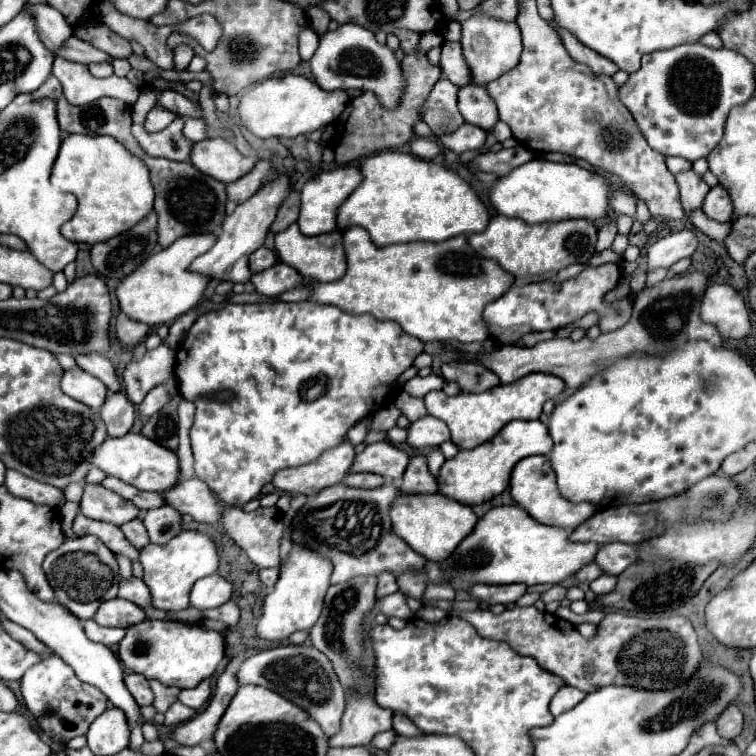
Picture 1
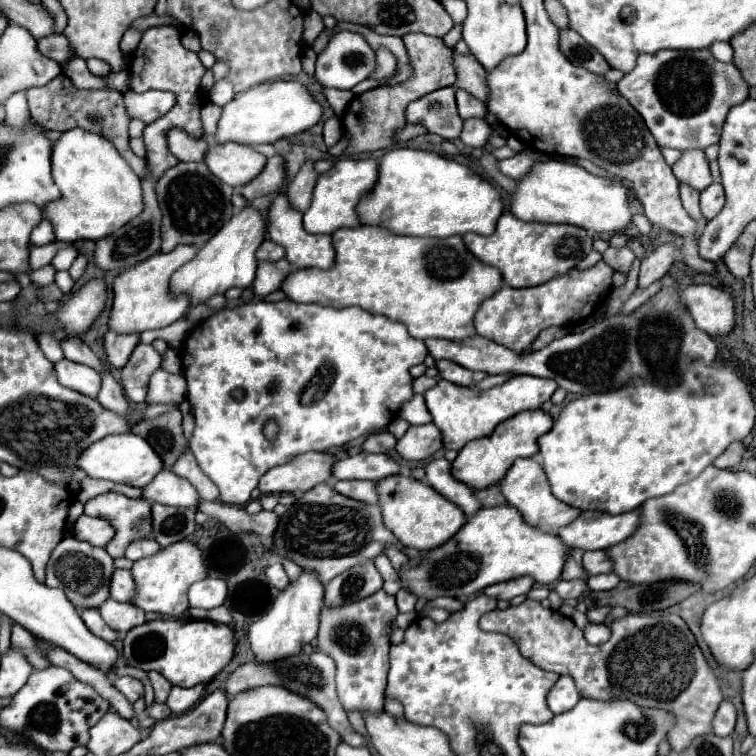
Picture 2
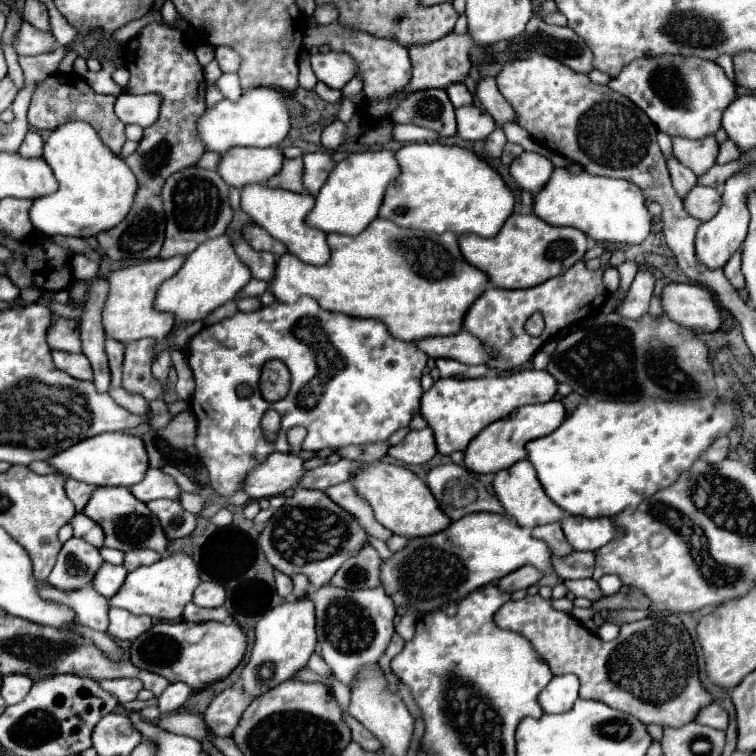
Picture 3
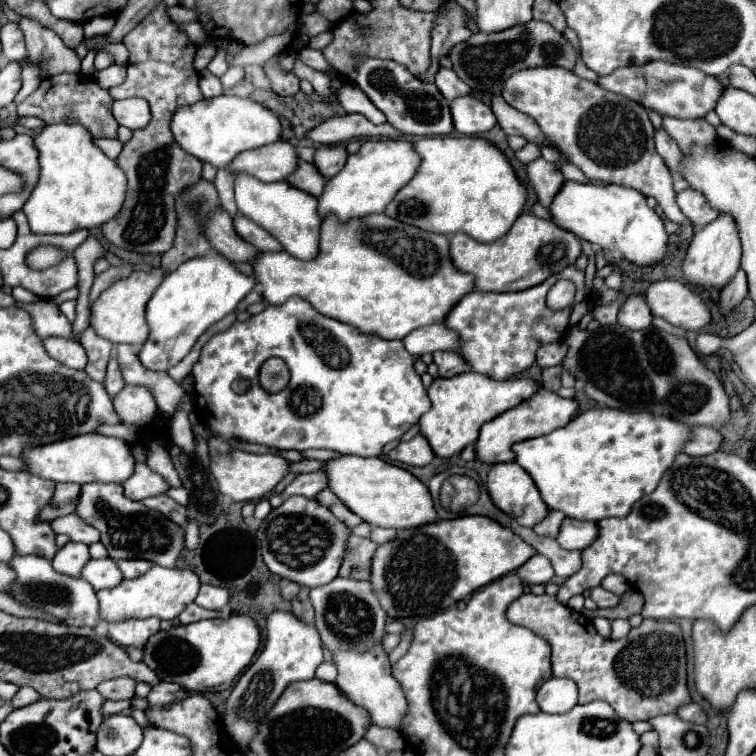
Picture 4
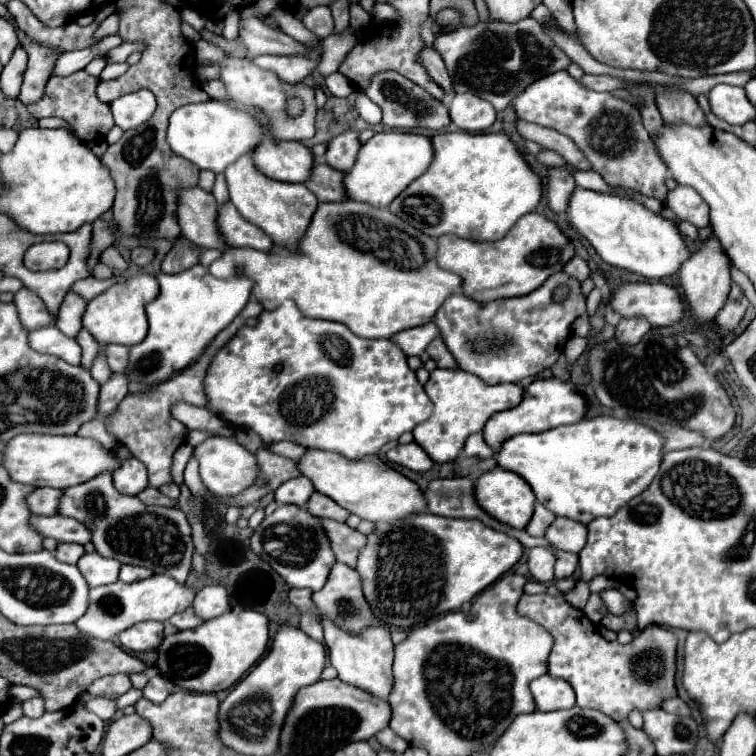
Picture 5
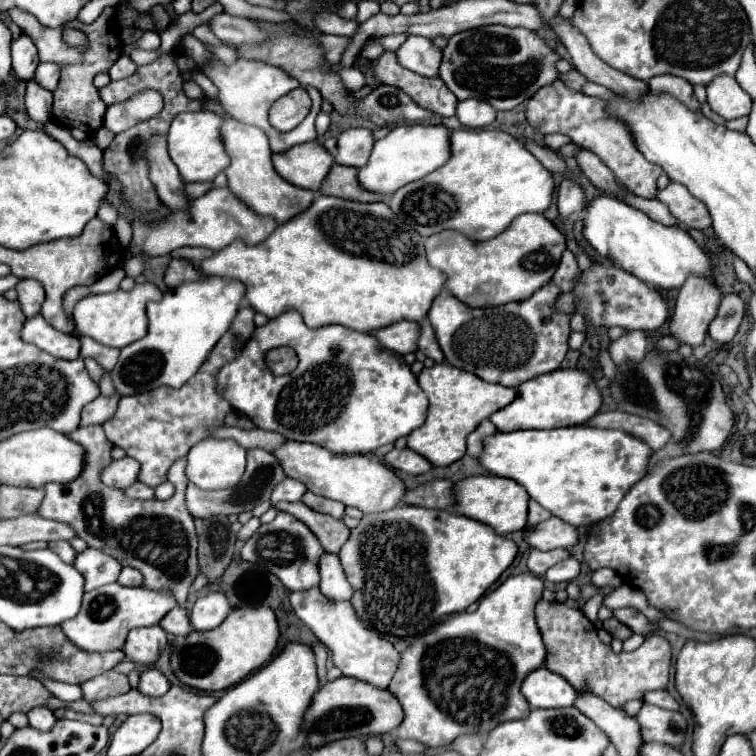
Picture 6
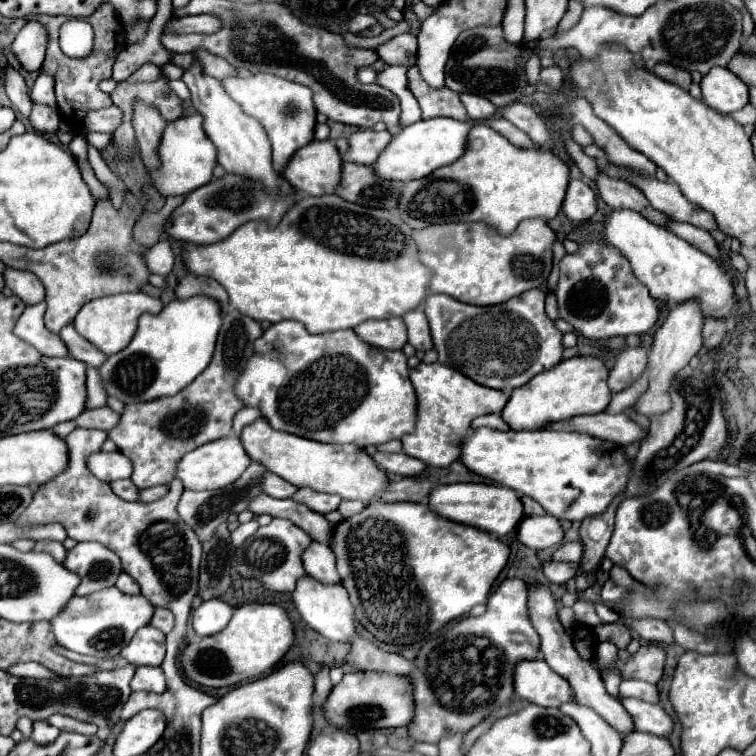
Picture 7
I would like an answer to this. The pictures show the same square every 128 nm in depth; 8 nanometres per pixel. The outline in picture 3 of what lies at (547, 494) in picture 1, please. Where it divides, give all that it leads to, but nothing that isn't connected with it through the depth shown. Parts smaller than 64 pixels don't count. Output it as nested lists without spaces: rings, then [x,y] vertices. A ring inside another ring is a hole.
[[[520,460],[516,462],[514,466],[506,468],[506,470],[500,470],[496,472],[494,476],[494,492],[496,492],[496,498],[504,504],[506,512],[520,524],[520,526],[526,526],[526,528],[536,528],[536,526],[542,526],[542,524],[548,524],[548,522],[556,522],[562,518],[562,510],[552,504],[552,500],[548,500],[548,496],[544,494],[538,478],[536,478],[536,470],[532,468],[532,464],[528,460]]]

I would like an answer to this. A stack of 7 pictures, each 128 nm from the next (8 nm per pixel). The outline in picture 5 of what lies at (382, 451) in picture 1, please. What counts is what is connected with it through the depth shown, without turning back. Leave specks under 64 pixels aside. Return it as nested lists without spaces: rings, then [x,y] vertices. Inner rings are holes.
[[[296,476],[296,478],[284,482],[274,492],[274,500],[276,500],[276,504],[296,504],[302,508],[308,502],[308,498],[312,496],[312,492],[314,492],[312,482],[304,476]]]

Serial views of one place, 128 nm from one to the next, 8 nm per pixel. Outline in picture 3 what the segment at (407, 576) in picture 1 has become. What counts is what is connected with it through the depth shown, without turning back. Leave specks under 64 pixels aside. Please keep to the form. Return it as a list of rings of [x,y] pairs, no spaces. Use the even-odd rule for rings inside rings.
[[[348,482],[336,484],[336,486],[332,486],[332,488],[326,490],[326,496],[328,496],[330,500],[334,500],[336,504],[340,504],[340,508],[344,508],[348,514],[356,516],[356,520],[360,520],[360,526],[362,526],[368,534],[372,534],[372,536],[376,536],[376,538],[380,538],[380,540],[384,540],[384,542],[392,536],[384,526],[380,526],[380,524],[374,520],[372,508],[356,494],[356,490],[352,488],[352,484],[348,484]]]

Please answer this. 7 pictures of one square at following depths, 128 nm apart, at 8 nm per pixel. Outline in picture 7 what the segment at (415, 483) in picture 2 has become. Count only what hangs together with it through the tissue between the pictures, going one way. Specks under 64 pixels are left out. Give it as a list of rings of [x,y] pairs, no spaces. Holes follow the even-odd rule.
[[[258,418],[252,424],[244,426],[240,432],[242,446],[252,460],[260,460],[268,472],[274,472],[288,480],[294,486],[308,486],[316,492],[338,494],[344,500],[362,500],[366,504],[376,502],[388,480],[386,474],[374,464],[374,460],[366,454],[366,450],[346,444],[324,444],[300,436],[292,436],[288,432],[272,430],[268,420]]]

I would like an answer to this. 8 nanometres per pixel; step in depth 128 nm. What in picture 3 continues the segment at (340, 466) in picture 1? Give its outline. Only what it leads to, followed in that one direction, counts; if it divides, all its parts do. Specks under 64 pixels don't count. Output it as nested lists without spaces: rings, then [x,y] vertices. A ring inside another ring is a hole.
[[[272,452],[262,464],[250,470],[244,478],[244,492],[252,500],[272,498],[296,486],[304,476],[304,460],[294,454]]]

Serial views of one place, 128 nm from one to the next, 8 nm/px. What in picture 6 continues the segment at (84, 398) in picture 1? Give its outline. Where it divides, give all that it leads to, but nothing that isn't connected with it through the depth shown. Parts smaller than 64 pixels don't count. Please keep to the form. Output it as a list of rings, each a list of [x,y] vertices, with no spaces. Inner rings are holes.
[[[42,314],[28,318],[22,326],[20,336],[24,342],[30,342],[56,358],[76,360],[80,356],[78,340],[72,334],[64,334],[64,332],[58,332],[52,326],[48,326],[46,320],[42,318]]]

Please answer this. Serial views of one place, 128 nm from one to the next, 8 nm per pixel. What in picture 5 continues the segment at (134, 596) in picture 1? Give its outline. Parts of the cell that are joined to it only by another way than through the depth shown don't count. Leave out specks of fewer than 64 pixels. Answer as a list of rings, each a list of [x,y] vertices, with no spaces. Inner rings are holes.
[[[90,552],[78,560],[78,568],[80,568],[82,576],[86,578],[88,586],[96,588],[96,586],[106,586],[106,584],[112,584],[118,580],[120,562],[116,562],[112,558],[104,558],[98,552]]]

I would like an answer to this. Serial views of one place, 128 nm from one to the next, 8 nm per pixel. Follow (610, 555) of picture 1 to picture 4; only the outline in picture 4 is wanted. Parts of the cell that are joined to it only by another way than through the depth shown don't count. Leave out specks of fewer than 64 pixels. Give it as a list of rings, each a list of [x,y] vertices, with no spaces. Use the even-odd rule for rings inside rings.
[[[516,526],[516,534],[528,542],[538,554],[546,556],[552,566],[554,566],[554,572],[558,578],[570,578],[572,574],[576,574],[582,566],[582,556],[578,550],[570,552],[570,550],[564,550],[558,546],[556,540],[552,538],[544,538],[544,536],[536,536],[536,532],[532,528],[524,528],[524,526]]]

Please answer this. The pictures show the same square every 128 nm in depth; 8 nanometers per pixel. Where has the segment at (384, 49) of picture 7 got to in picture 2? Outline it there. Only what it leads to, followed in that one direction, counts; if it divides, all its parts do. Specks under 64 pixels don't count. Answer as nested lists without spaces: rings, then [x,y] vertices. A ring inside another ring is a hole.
[[[462,88],[456,90],[456,104],[458,104],[458,112],[462,118],[484,118],[486,116],[486,104],[470,96]]]

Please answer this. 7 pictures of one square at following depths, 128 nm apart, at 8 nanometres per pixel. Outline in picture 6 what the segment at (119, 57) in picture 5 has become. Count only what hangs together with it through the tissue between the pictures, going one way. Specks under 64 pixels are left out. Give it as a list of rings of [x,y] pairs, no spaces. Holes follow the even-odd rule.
[[[144,32],[144,36],[138,40],[138,46],[144,50],[158,50],[160,48],[160,34],[158,32]]]

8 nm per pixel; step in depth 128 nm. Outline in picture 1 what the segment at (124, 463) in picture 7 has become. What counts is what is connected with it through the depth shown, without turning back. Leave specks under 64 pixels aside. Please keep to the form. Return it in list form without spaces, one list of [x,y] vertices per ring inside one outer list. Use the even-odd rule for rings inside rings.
[[[200,478],[178,480],[170,490],[162,492],[168,506],[174,506],[182,514],[190,514],[196,522],[214,524],[220,520],[222,506]]]

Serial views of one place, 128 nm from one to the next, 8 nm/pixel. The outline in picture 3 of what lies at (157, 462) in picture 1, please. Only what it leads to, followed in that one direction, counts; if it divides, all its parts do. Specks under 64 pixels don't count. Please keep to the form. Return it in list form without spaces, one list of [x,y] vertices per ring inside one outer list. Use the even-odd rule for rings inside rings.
[[[108,432],[100,436],[92,436],[88,440],[80,440],[72,448],[58,452],[48,460],[48,464],[62,476],[80,480],[80,482],[114,482],[112,486],[132,486],[140,482],[148,470],[148,456],[144,444],[136,436],[128,436],[122,432]]]

